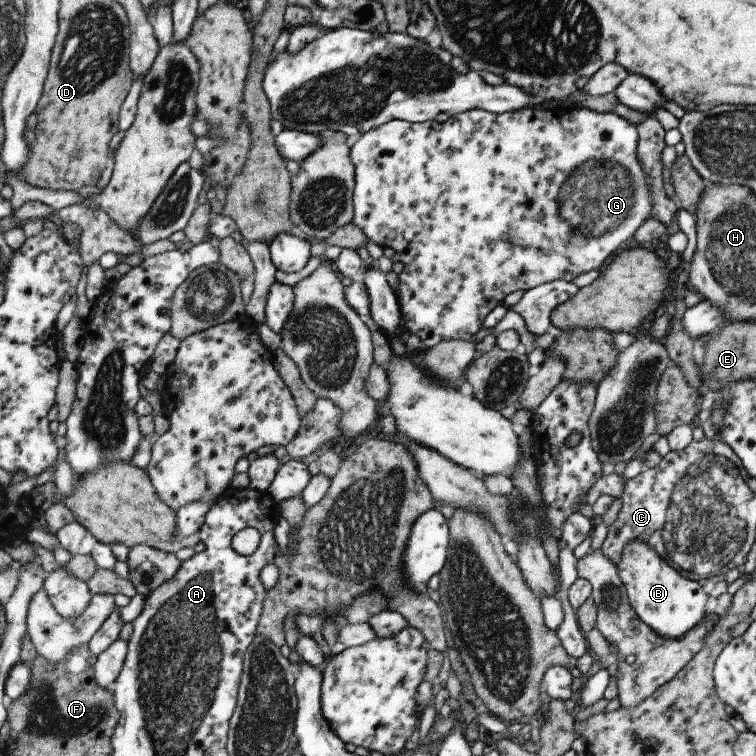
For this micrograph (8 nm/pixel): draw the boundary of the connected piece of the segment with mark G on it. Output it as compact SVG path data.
M527 107L521 111L507 111L506 113L495 114L483 109L473 109L456 115L455 117L449 117L445 122L439 123L435 120L425 121L422 123L410 123L401 119L395 119L379 128L366 132L360 139L352 146L352 161L356 164L356 191L354 192L354 219L353 223L357 224L361 230L370 238L371 241L380 245L382 248L389 246L401 255L401 260L404 264L404 269L401 274L398 275L398 285L396 290L397 301L399 302L399 308L401 308L401 316L404 320L405 327L411 334L415 334L420 339L420 350L427 351L436 347L441 341L450 341L455 339L475 340L477 332L481 332L483 328L483 322L487 318L487 314L491 314L497 306L501 306L505 302L505 298L509 294L513 294L515 290L523 290L524 292L531 291L532 288L541 286L542 284L563 279L569 282L574 282L580 274L583 274L585 270L589 268L597 268L597 264L601 264L603 260L611 259L621 248L621 244L625 244L628 240L631 240L633 231L648 217L649 209L652 201L650 200L650 194L648 193L648 184L645 178L645 172L641 168L639 160L637 160L637 144L639 140L639 134L637 128L633 124L629 123L625 119L618 117L615 113L598 113L585 107L561 107L557 110L553 109L541 109Z

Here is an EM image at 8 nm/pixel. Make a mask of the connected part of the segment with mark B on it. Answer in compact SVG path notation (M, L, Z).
M633 539L625 543L616 566L629 604L641 622L659 636L666 639L679 638L705 614L705 599L708 595L701 589L701 585L679 575L645 541Z

